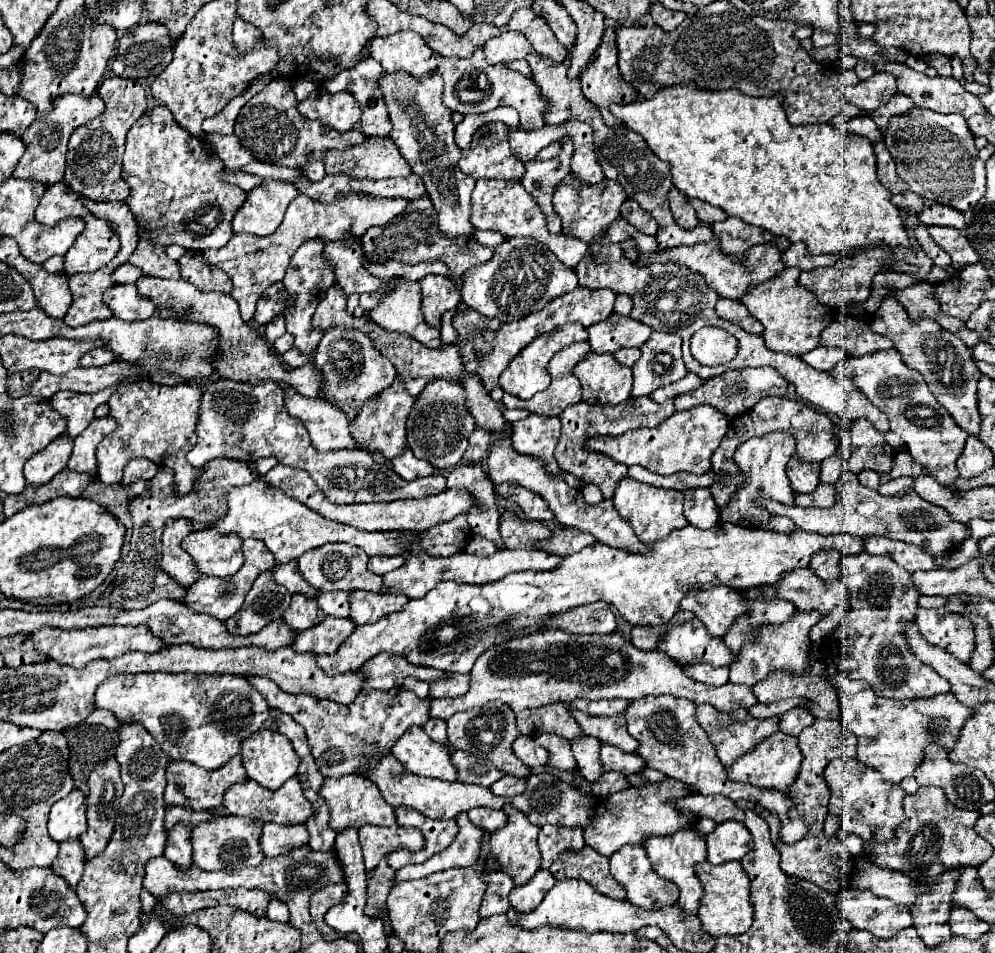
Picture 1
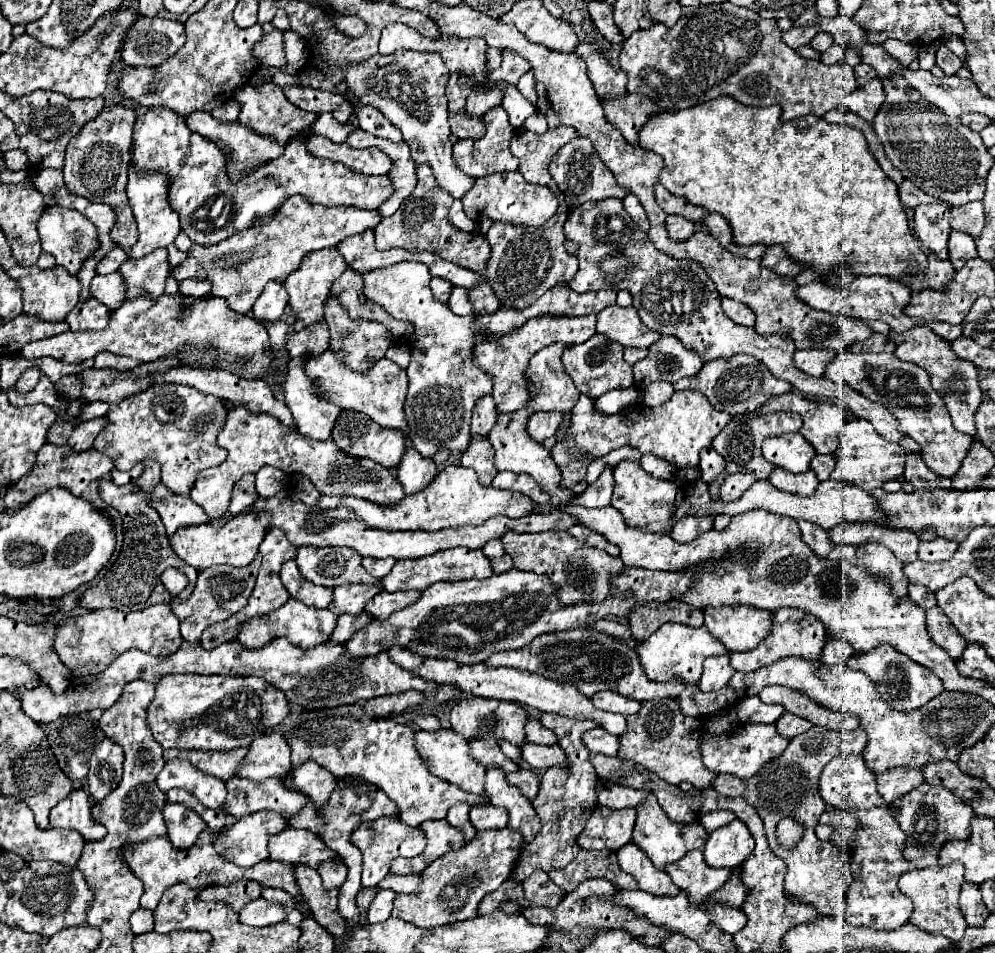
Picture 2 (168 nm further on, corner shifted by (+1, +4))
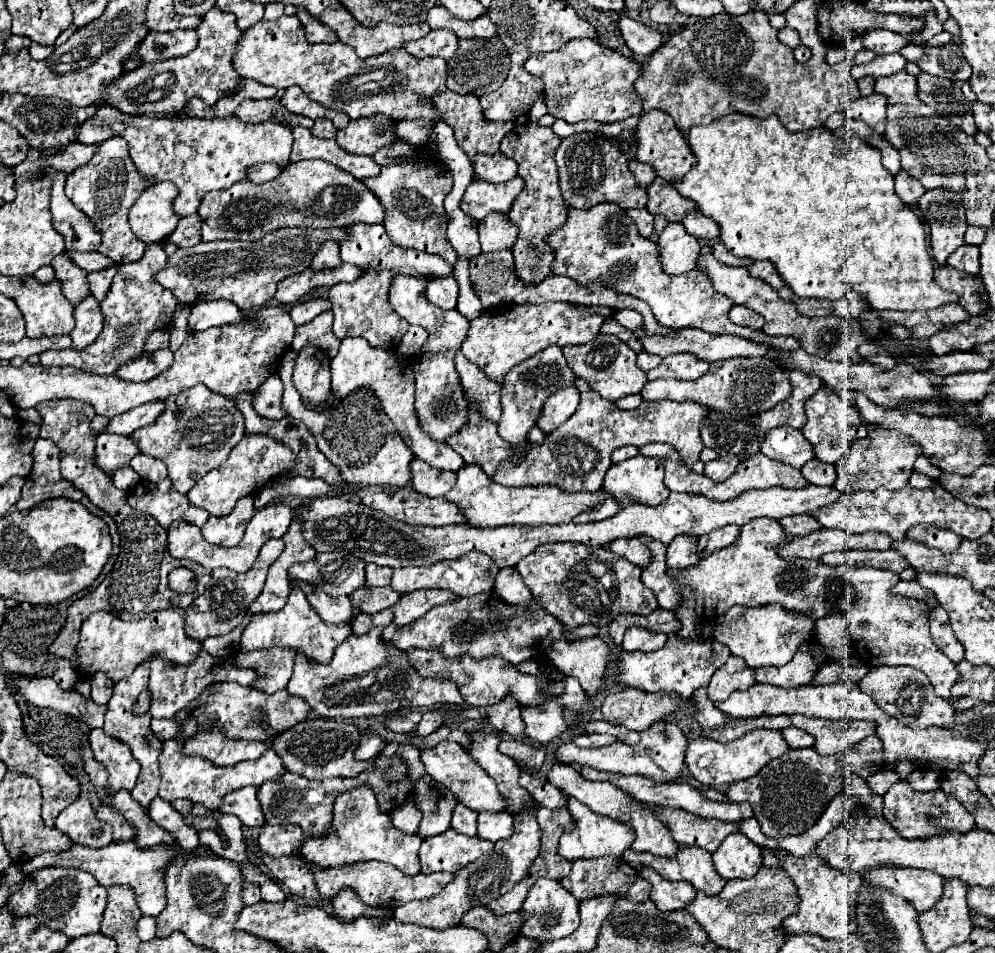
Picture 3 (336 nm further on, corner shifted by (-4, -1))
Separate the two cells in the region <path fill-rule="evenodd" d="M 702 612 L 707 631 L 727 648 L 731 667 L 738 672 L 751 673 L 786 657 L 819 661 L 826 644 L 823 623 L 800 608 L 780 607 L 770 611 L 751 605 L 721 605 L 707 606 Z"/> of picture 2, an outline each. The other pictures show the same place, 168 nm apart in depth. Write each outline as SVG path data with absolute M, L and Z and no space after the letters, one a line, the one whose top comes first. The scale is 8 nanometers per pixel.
M746 605L707 606L702 610L704 625L712 638L722 642L728 652L752 650L770 634L771 611Z
M780 607L771 611L770 634L759 642L757 647L746 651L730 653L731 667L744 673L751 673L762 666L771 665L775 661L786 657L806 658L808 661L819 661L826 635L823 623L815 616L807 614L800 608Z

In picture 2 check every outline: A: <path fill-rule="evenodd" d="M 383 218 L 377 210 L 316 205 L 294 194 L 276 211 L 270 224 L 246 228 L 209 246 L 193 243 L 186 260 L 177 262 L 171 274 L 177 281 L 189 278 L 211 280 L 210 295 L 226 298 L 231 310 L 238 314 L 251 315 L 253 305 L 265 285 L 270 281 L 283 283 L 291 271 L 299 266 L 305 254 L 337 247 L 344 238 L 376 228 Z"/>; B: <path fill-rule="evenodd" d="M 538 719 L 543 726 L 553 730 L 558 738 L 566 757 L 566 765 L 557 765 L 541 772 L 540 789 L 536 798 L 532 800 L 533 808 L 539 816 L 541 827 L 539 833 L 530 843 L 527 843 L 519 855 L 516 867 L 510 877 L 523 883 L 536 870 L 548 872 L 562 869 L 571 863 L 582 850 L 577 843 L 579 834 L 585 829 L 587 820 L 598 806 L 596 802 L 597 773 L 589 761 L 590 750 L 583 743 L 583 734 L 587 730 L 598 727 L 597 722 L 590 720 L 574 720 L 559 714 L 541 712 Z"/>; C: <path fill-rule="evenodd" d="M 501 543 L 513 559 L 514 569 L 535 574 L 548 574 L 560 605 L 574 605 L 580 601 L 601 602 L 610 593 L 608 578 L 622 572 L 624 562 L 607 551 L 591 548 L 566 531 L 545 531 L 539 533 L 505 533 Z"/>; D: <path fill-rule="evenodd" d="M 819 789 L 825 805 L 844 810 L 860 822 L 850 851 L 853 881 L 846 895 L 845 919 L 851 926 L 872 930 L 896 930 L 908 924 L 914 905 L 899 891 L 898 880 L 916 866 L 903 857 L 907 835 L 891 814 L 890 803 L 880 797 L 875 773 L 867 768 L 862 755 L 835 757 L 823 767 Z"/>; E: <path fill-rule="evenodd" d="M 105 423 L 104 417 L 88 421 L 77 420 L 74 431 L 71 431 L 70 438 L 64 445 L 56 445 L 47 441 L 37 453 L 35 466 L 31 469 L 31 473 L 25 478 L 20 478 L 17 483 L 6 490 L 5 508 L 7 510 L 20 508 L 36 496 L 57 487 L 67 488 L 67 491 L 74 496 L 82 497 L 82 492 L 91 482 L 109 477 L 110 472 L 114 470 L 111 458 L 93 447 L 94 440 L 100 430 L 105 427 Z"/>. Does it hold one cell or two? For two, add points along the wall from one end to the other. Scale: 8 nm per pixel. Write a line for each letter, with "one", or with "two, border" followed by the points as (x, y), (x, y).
A: one
B: one
C: one
D: one
E: two, border (65, 445), (74, 450), (92, 447)

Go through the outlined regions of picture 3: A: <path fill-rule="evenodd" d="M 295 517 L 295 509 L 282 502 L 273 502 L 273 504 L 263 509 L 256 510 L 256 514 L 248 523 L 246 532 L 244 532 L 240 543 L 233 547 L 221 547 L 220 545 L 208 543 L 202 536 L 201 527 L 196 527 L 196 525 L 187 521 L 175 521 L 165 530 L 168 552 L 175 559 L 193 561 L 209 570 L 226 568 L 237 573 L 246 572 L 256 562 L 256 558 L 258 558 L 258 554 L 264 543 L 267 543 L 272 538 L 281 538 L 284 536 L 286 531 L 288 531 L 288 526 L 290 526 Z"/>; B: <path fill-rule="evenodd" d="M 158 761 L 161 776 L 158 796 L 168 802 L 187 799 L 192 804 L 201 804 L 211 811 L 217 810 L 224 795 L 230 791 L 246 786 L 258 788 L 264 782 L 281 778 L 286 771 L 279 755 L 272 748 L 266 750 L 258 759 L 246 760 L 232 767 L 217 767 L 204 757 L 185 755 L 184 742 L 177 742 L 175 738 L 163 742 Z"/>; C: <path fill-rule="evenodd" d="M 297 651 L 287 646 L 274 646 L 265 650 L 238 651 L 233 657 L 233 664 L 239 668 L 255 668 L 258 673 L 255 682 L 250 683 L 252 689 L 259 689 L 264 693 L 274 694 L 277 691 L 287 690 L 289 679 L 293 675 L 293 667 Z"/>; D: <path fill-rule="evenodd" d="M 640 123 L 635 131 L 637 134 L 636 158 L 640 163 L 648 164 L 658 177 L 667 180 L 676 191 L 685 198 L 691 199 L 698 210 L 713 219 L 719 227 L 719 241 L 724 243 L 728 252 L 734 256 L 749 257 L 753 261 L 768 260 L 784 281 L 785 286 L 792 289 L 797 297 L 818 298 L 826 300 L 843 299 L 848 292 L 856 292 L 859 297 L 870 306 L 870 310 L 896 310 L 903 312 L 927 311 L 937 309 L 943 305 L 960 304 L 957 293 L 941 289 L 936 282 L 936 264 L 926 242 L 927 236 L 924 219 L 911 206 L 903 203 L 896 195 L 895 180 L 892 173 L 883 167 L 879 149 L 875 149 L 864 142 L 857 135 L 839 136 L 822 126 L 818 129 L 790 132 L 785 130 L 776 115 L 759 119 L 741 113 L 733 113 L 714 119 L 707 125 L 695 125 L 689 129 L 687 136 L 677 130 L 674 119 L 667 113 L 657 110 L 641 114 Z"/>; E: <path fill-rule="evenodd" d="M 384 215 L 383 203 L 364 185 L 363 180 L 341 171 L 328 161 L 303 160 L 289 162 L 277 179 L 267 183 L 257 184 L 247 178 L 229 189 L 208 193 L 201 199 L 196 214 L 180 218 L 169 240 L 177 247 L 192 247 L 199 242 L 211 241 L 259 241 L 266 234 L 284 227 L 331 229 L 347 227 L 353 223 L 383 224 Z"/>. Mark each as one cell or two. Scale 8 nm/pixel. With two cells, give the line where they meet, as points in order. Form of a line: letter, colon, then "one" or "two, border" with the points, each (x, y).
A: one
B: one
C: one
D: two, border (687, 136), (688, 148), (696, 158), (696, 163), (675, 185)
E: two, border (198, 212), (200, 227), (201, 241)

